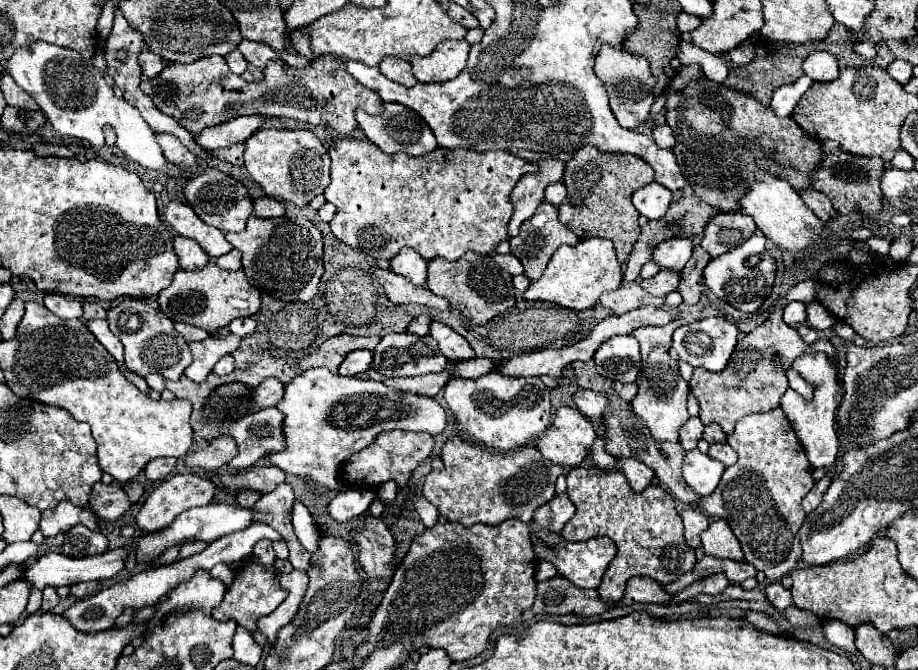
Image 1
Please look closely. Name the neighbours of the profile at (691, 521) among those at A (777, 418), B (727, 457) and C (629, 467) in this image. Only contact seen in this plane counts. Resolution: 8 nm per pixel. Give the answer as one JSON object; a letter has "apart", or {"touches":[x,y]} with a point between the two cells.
{"A":{"touches":[701,510]},"B":"apart","C":"apart"}

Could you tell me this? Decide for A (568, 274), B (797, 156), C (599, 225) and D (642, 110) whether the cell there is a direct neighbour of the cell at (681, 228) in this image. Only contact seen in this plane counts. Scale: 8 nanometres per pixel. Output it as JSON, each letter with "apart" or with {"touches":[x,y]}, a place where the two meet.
{"A":{"touches":[623,273]},"B":{"touches":[707,203]},"C":{"touches":[632,246]},"D":"apart"}

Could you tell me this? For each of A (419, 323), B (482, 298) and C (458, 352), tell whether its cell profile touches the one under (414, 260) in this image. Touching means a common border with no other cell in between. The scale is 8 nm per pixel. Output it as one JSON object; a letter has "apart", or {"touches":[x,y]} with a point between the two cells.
{"A":"apart","B":{"touches":[427,272]},"C":"apart"}

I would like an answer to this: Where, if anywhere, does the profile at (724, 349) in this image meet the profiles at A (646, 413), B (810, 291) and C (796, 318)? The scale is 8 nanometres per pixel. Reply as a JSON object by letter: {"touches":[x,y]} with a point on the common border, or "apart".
{"A":{"touches":[675,354]},"B":{"touches":[726,362]},"C":"apart"}

